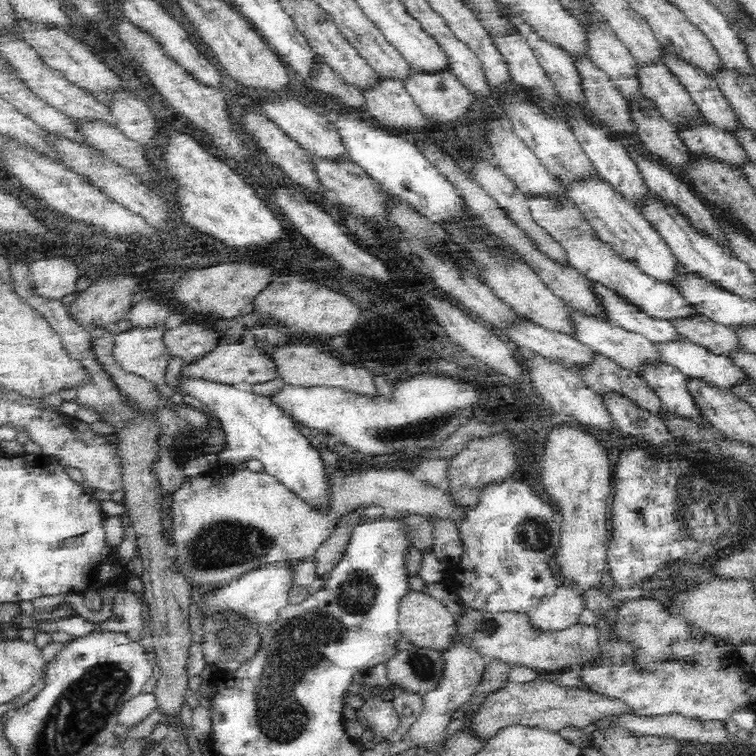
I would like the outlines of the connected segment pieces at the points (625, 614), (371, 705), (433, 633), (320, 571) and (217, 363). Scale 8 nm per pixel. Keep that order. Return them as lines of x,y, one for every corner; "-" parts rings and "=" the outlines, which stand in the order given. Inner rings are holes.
636,599
634,601
625,600
620,603
620,614
618,614
618,624
614,626
614,631
626,637
628,641
636,642
643,650
643,657
639,664
650,667
664,661
664,656
668,652
668,646
675,639
691,638
688,631
689,625
684,621
679,621
675,616
671,616
667,608
660,601
653,599
=
368,697
361,709
369,728
374,732
374,742
382,742
398,728
398,714
394,711
391,701
=
409,589
399,602
397,630
401,639
417,648
430,648
445,651
451,644
455,634
456,616
434,598
422,591
=
356,511
344,518
337,526
336,532
316,549
312,558
314,559
314,570
316,570
317,578
328,574
344,556
353,528
364,521
361,517
361,511
=
248,341
226,343
219,342
212,352
205,354
196,362
182,366
179,374
180,380
208,381
228,386
249,388
253,384
264,384
277,378
276,365
262,353
258,347

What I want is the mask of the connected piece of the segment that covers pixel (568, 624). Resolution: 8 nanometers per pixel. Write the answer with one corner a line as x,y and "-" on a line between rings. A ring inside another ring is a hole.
561,584
552,598
546,598
546,600
540,601
539,606
528,612
527,616
530,627
535,632
562,632
578,624
578,618
582,611
583,602
581,602
581,598
577,596
576,591

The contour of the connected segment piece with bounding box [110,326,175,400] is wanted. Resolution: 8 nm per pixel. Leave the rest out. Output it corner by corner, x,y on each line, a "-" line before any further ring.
164,327
153,329
128,329
127,331
115,331
113,329
112,342
110,342
110,355
114,362
120,365
126,373
137,377
142,377
155,387
155,390
162,395
165,400
169,400
175,393
165,382
166,368
170,362
168,351
162,343
162,332

